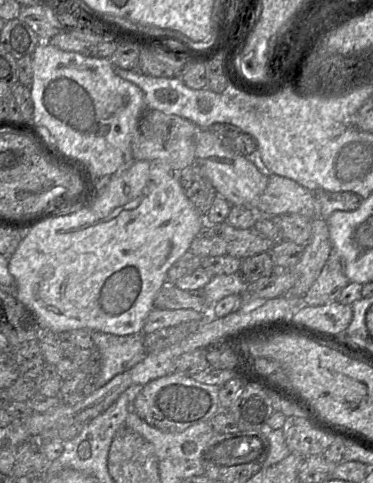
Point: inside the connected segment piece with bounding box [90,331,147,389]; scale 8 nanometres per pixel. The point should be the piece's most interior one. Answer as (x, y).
(120, 353)

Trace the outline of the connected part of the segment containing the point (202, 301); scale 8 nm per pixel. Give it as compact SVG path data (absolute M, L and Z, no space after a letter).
M164 285L154 300L154 307L162 310L203 311L207 308L207 298L204 289L182 290L176 285Z

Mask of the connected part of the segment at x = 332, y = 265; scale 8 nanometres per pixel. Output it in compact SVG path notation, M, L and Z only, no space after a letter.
M332 249L320 275L302 297L302 304L322 306L336 302L341 291L349 283L344 272L343 259Z

